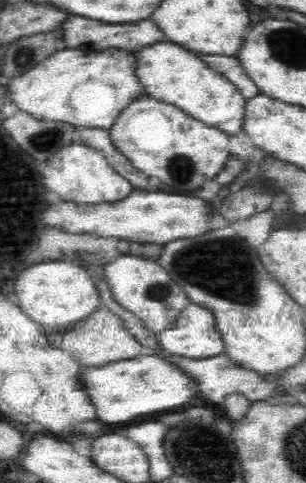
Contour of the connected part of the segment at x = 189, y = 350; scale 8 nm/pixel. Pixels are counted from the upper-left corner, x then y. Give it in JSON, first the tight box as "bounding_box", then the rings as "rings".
{"bounding_box":[153,303,224,362],"rings":[[[191,303],[177,315],[172,325],[163,331],[155,332],[153,340],[156,357],[165,362],[174,361],[175,358],[185,358],[187,361],[211,359],[224,352],[223,340],[215,329],[215,320],[211,317],[211,312]]]}

